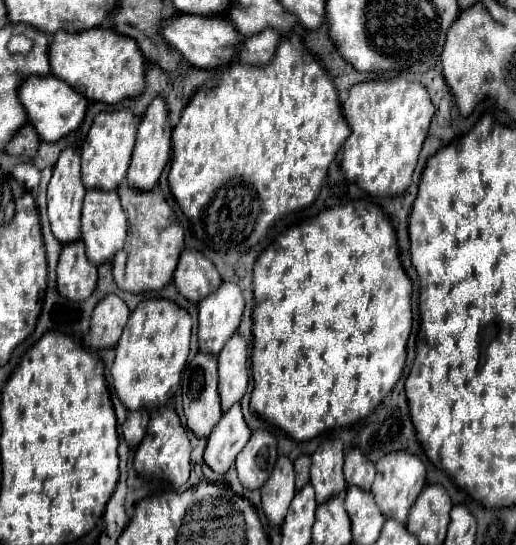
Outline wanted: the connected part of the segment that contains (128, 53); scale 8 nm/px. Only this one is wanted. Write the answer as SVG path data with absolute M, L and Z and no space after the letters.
M98 27L82 33L58 31L50 45L50 69L52 75L70 83L78 93L90 101L102 101L108 105L120 103L122 99L138 97L146 87L146 65L138 43L114 29Z

